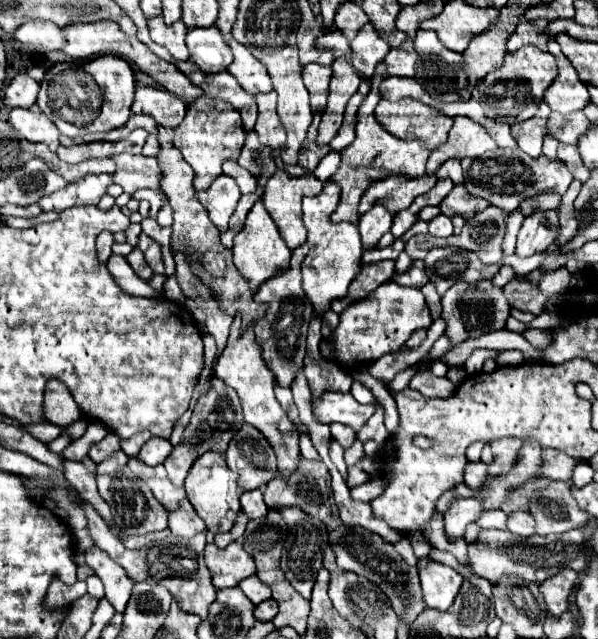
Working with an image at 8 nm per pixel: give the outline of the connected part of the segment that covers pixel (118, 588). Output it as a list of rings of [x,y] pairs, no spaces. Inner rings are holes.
[[[92,547],[92,549],[86,549],[84,555],[86,555],[86,563],[102,579],[102,583],[106,587],[106,599],[112,603],[112,607],[118,613],[124,613],[124,609],[128,605],[128,599],[130,599],[130,593],[132,593],[134,581],[102,549]]]

